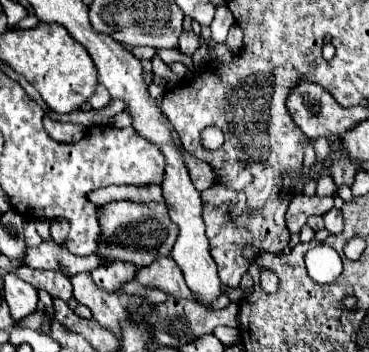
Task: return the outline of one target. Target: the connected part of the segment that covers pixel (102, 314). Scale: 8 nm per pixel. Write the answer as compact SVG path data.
M90 272L70 276L70 282L74 286L74 300L78 304L88 306L92 312L92 318L100 322L104 328L110 328L118 336L118 324L126 318L126 310L120 304L118 294L98 288Z

